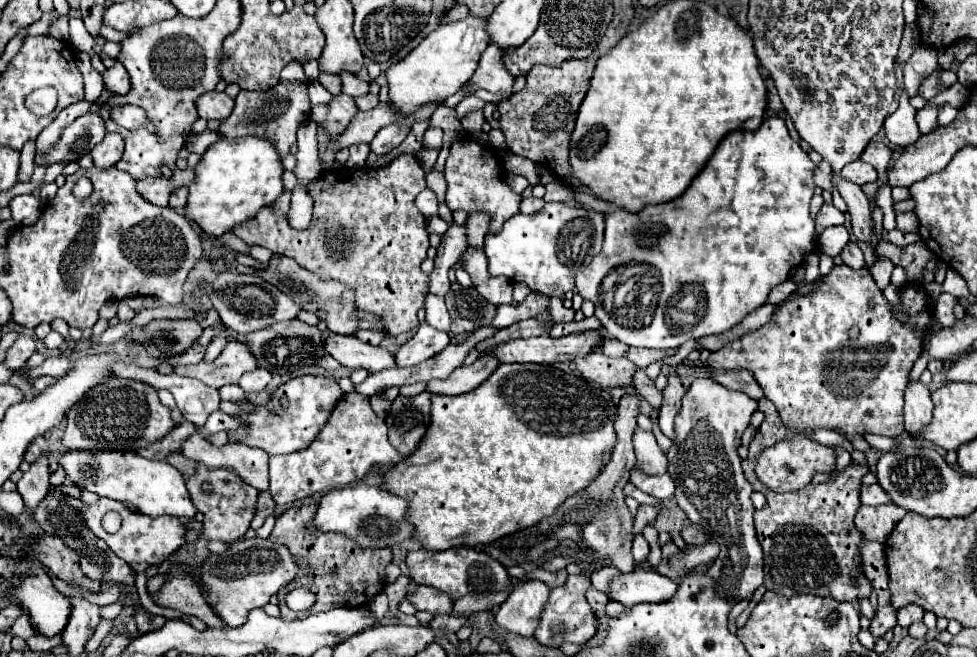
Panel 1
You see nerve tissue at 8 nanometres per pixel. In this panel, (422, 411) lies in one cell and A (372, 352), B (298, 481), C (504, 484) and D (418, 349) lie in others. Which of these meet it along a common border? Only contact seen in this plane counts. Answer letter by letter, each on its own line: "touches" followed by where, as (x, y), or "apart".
A: apart
B: touches (390, 442)
C: touches (425, 431)
D: apart

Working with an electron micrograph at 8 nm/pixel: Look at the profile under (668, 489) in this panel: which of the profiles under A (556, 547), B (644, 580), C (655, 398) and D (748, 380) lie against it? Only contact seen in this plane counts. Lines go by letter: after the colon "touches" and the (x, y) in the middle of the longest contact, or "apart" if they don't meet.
A: touches (629, 474)
B: apart
C: apart
D: apart

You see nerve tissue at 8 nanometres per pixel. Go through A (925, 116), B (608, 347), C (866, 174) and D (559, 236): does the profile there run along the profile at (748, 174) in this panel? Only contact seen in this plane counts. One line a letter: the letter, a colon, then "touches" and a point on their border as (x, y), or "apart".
A: apart
B: touches (617, 340)
C: apart
D: touches (594, 256)

